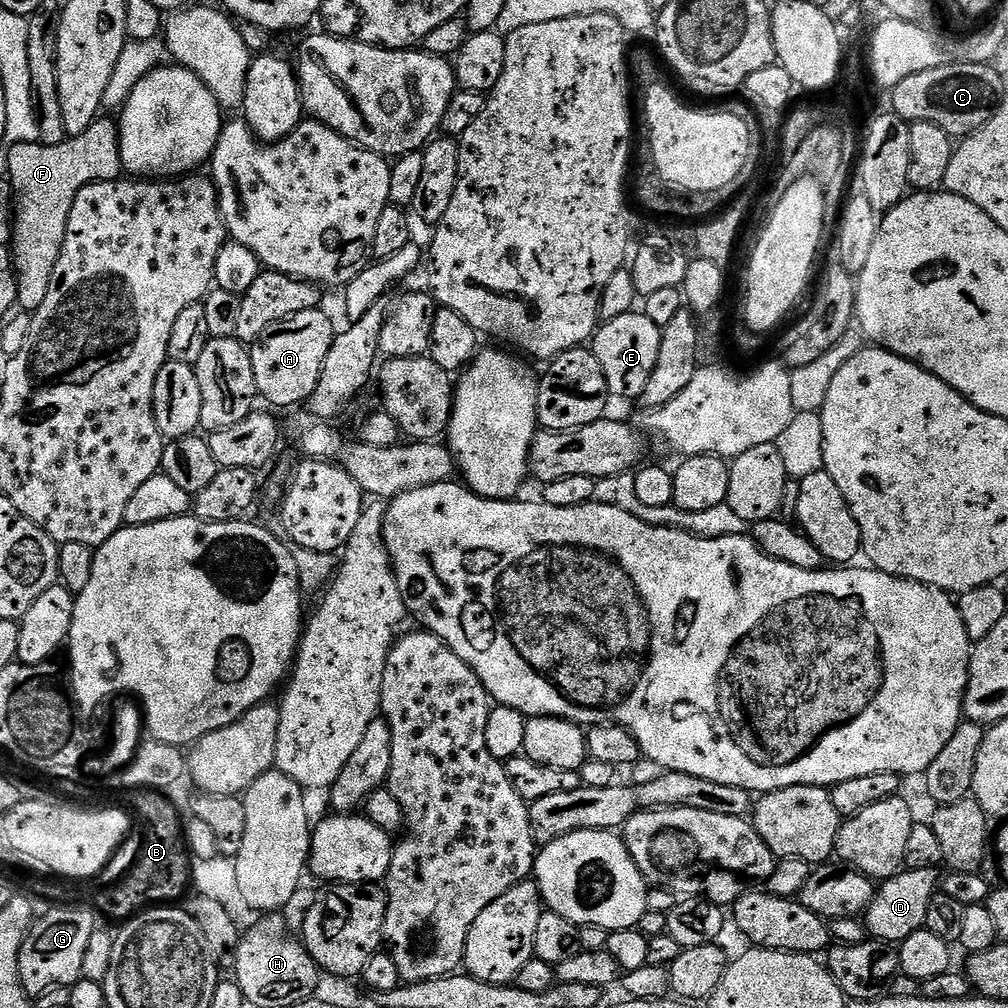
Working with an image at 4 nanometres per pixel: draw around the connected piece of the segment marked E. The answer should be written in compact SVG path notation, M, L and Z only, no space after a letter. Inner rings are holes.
M640 310L622 314L622 318L603 321L597 327L590 341L590 351L598 358L602 374L606 374L606 386L613 397L625 396L635 401L646 390L650 374L654 374L654 366L658 366L661 331Z

